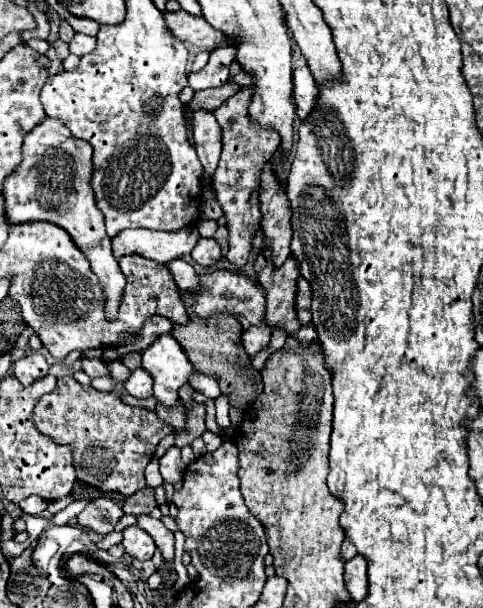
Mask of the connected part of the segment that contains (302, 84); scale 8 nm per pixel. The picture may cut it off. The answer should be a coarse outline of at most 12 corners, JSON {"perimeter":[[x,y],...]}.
{"perimeter":[[308,67],[294,69],[296,115],[304,121],[320,89]]}

